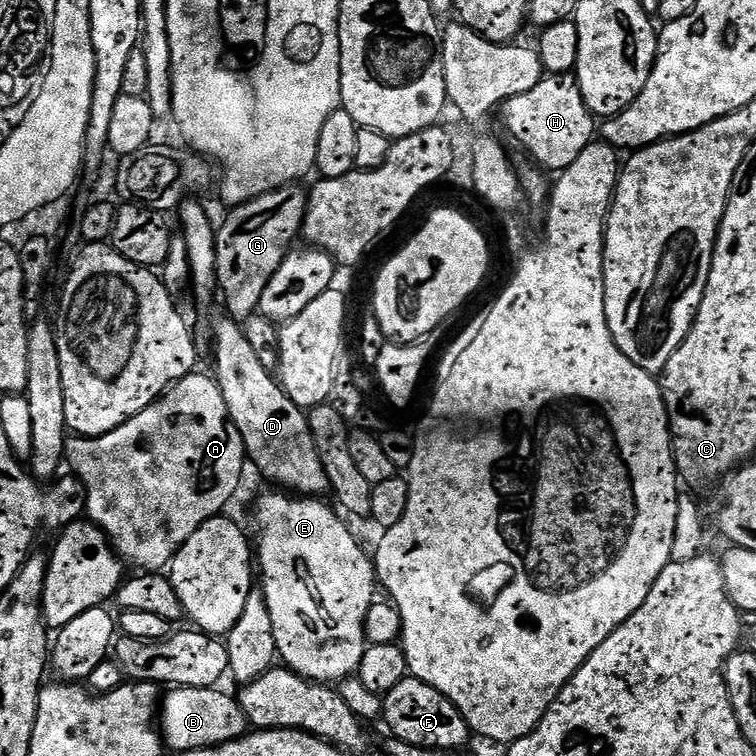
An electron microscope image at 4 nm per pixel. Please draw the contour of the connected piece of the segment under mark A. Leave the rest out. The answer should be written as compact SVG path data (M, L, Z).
M193 374L183 376L181 380L176 381L160 399L150 406L146 406L146 410L142 410L122 426L118 426L101 436L91 438L73 435L68 441L66 460L70 468L72 464L73 469L71 468L71 471L83 482L88 495L87 519L105 532L108 539L112 541L112 546L116 549L116 555L120 557L121 561L127 562L129 565L131 565L130 563L137 564L140 567L137 569L144 572L155 572L167 569L171 565L172 559L176 557L176 551L186 542L186 538L190 538L190 534L194 534L194 530L198 530L198 526L202 526L210 518L221 515L225 511L224 507L235 498L236 491L240 488L240 479L244 476L246 453L242 434L236 423L228 417L226 398L222 398L220 385L216 383L211 375L199 376L199 374Z

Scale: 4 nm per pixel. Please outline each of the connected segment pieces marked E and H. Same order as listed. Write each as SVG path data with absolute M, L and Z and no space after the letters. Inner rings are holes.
M284 490L272 491L276 492L266 493L256 504L256 524L260 527L260 548L258 544L258 584L266 598L266 606L270 610L270 622L274 622L274 642L276 643L279 659L283 661L287 667L291 668L293 672L296 672L299 676L304 676L310 681L339 682L346 679L347 676L359 673L360 671L362 654L366 647L364 623L368 617L369 610L377 599L376 588L378 592L378 581L376 578L376 565L373 557L369 555L369 553L368 556L364 553L363 546L356 541L355 534L348 529L347 522L349 523L349 521L345 519L331 503L329 503L330 505L323 504L323 499L313 498L303 494L289 494Z
M572 74L545 75L530 90L508 97L503 112L509 132L541 164L537 164L541 169L552 174L559 174L573 164L598 132L597 117L586 106Z

